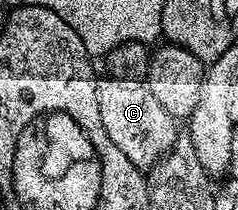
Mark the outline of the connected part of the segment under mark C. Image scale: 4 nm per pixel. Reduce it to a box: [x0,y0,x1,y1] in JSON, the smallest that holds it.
[96,76,178,172]

